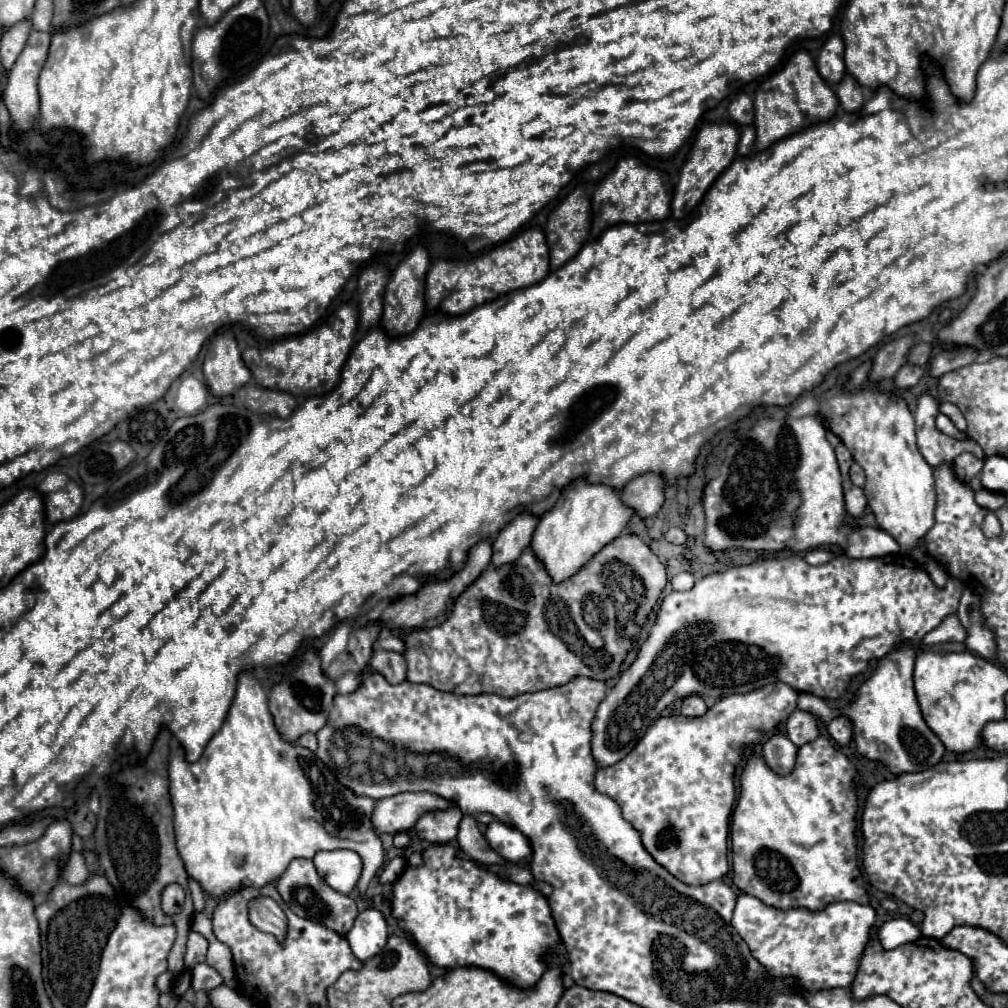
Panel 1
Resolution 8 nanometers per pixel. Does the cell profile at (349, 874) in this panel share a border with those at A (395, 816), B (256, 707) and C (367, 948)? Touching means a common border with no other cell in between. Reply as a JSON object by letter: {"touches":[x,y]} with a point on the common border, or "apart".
{"A":"apart","B":{"touches":[338,849]},"C":"apart"}

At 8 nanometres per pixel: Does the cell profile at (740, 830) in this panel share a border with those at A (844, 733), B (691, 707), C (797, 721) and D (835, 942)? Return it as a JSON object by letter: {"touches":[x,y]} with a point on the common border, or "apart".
{"A":{"touches":[833,742]},"B":"apart","C":{"touches":[807,741]},"D":{"touches":[800,906]}}

